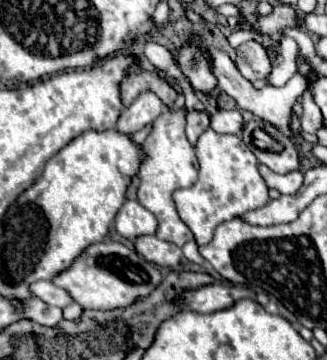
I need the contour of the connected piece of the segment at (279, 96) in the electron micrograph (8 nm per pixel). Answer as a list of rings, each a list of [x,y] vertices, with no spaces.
[[[214,48],[214,76],[218,76],[218,88],[224,90],[230,98],[236,100],[236,104],[242,110],[252,112],[254,116],[274,124],[282,134],[290,136],[290,116],[292,116],[292,104],[300,98],[300,94],[308,88],[308,82],[302,74],[292,76],[284,86],[276,88],[276,86],[266,86],[264,90],[254,90],[252,84],[238,72],[238,68],[234,66],[234,62],[230,60],[230,56],[226,52],[220,52]]]

